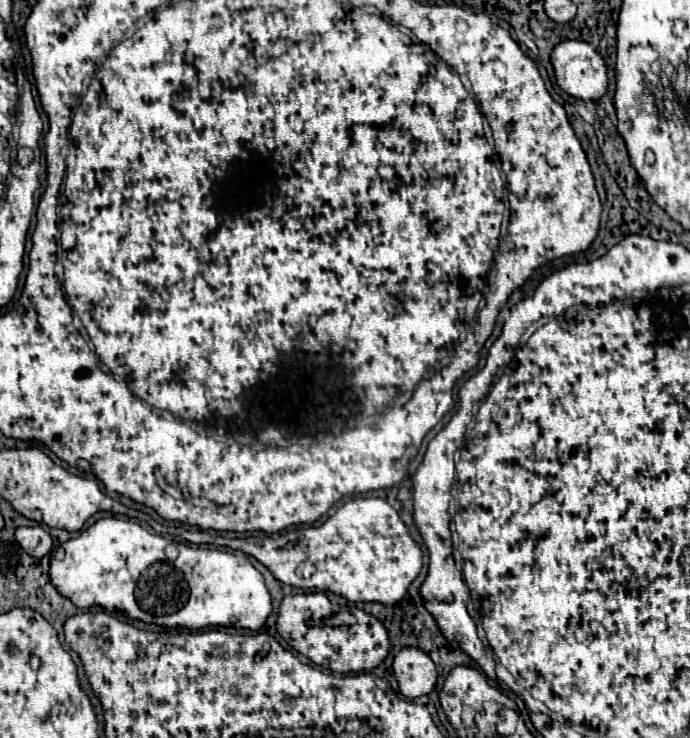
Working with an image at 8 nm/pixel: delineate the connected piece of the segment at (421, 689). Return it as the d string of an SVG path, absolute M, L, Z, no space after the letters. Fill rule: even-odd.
M402 647L394 657L394 675L404 697L428 695L436 685L434 661L418 647Z

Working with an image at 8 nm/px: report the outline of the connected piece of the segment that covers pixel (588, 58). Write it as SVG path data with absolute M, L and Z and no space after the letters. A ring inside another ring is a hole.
M562 41L552 49L552 65L556 71L556 81L560 89L564 89L568 95L582 99L582 101L598 101L608 91L608 67L606 61L600 57L600 53L586 41Z

